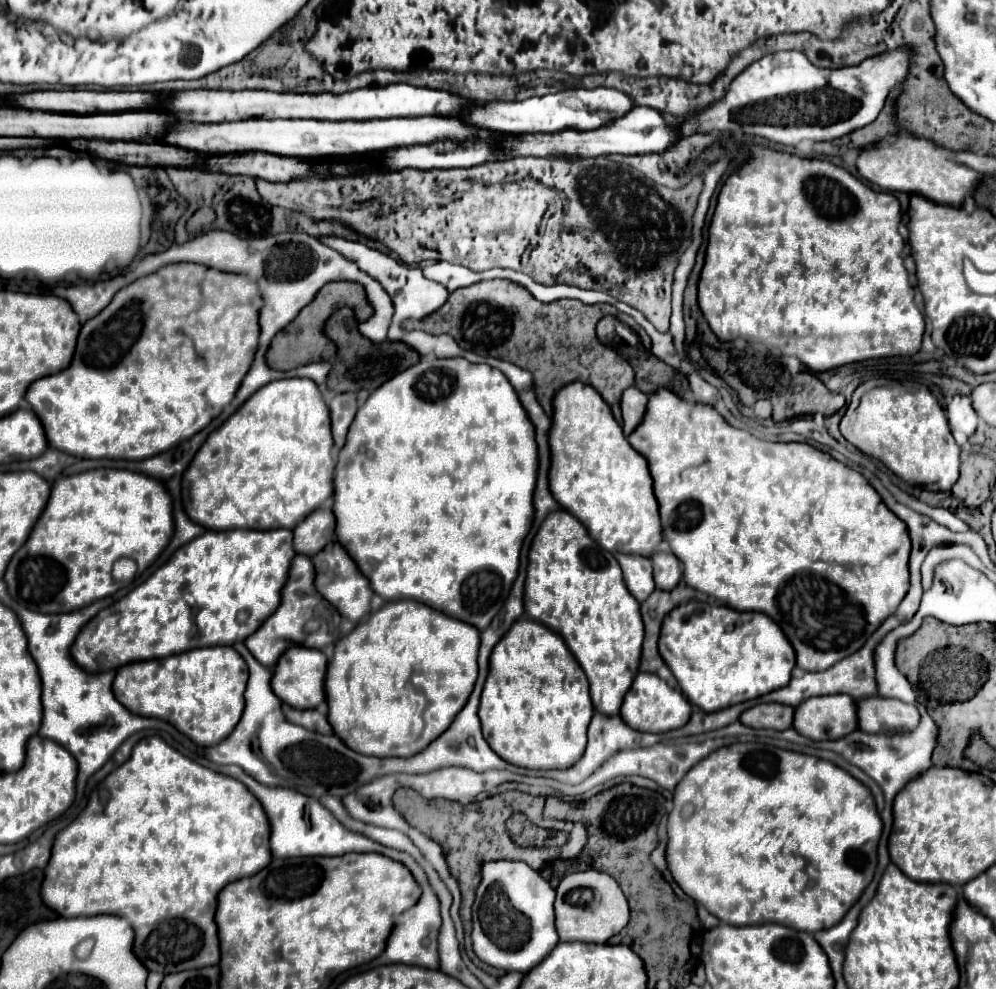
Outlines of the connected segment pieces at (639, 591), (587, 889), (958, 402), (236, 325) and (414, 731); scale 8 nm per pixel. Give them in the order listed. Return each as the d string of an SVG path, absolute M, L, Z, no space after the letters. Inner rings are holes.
M616 555L628 591L642 603L650 597L652 589L656 589L652 581L652 561L640 555Z
M582 871L566 875L556 887L556 929L560 941L586 941L586 943L606 943L612 935L620 933L628 923L628 903L618 887L618 883L600 871Z
M956 395L950 401L950 405L946 407L946 415L948 415L948 425L952 431L962 431L968 437L974 435L974 431L978 427L978 415L974 413L974 409L970 405L970 397Z
M174 263L162 267L158 273L152 273L148 277L140 277L134 283L122 287L114 299L110 301L108 307L104 307L96 317L86 321L82 325L78 345L74 359L68 369L60 371L58 375L42 377L34 381L26 393L26 399L34 407L34 413L40 417L48 445L56 447L64 453L76 455L76 457L86 457L86 459L148 459L152 455L158 455L162 451L172 449L174 445L190 439L198 431L202 431L218 413L228 405L236 389L240 389L240 381L246 377L258 343L260 343L260 321L258 321L258 311L260 311L260 285L256 285L254 277L244 277L238 273L224 273L218 269L208 269L206 265L196 265L196 263Z
M392 601L388 605L384 605L382 609L374 611L370 617L366 617L362 623L358 623L358 627L348 633L346 637L342 637L336 643L334 649L334 659L328 663L328 673L326 673L326 699L328 699L328 721L334 727L334 733L344 739L346 745L350 745L350 749L362 753L362 755L374 755L374 757L410 757L420 753L422 749L426 749L438 735L442 735L450 723L454 721L454 717L458 715L458 711L466 705L476 677L478 677L478 647L480 647L480 631L474 625L468 625L464 621L458 621L454 617L448 617L424 603L418 601Z

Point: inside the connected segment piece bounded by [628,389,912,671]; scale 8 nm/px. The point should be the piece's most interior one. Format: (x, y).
(788, 531)

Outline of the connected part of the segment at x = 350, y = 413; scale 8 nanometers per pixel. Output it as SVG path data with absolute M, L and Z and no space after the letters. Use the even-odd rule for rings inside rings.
M329 392L327 401L330 401L330 417L332 417L332 435L334 445L338 449L344 447L344 441L348 437L348 429L356 417L358 401L356 393L333 393Z

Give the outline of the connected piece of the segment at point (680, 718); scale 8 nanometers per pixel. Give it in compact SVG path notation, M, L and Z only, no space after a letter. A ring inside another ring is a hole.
M638 673L636 675L628 695L624 697L622 709L620 709L620 717L624 719L624 723L636 731L642 731L642 733L672 731L676 727L686 725L690 715L692 715L692 705L688 703L684 693L670 687L664 679L660 679L654 673Z

